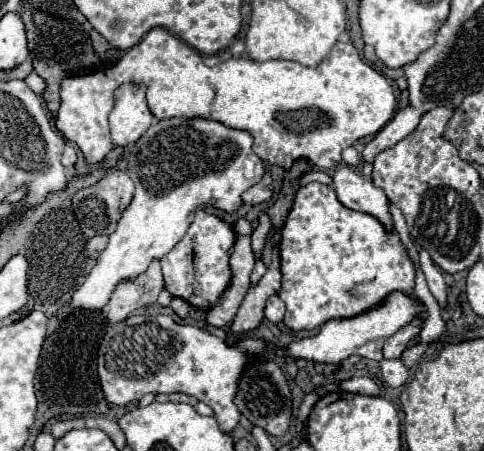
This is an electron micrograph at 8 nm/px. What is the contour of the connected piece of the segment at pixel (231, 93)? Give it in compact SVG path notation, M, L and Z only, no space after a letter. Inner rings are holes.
M164 28L150 30L140 44L130 48L118 64L114 64L108 70L88 74L88 76L74 76L62 80L60 96L62 104L56 118L56 128L64 134L66 140L78 144L88 164L98 164L106 158L106 154L114 148L110 136L109 114L112 110L114 90L116 86L124 82L134 84L148 84L146 100L156 114L158 120L166 118L210 118L218 120L230 128L248 130L254 136L254 152L276 166L282 166L288 170L294 160L306 158L320 170L332 170L340 164L340 154L344 148L352 146L356 140L376 134L382 126L386 126L390 120L386 120L386 104L396 104L394 92L390 82L376 72L354 48L352 42L336 42L330 56L324 58L318 66L302 66L292 60L268 60L268 62L254 62L250 58L234 56L217 63L217 56L203 56L184 44L182 40L174 38Z

